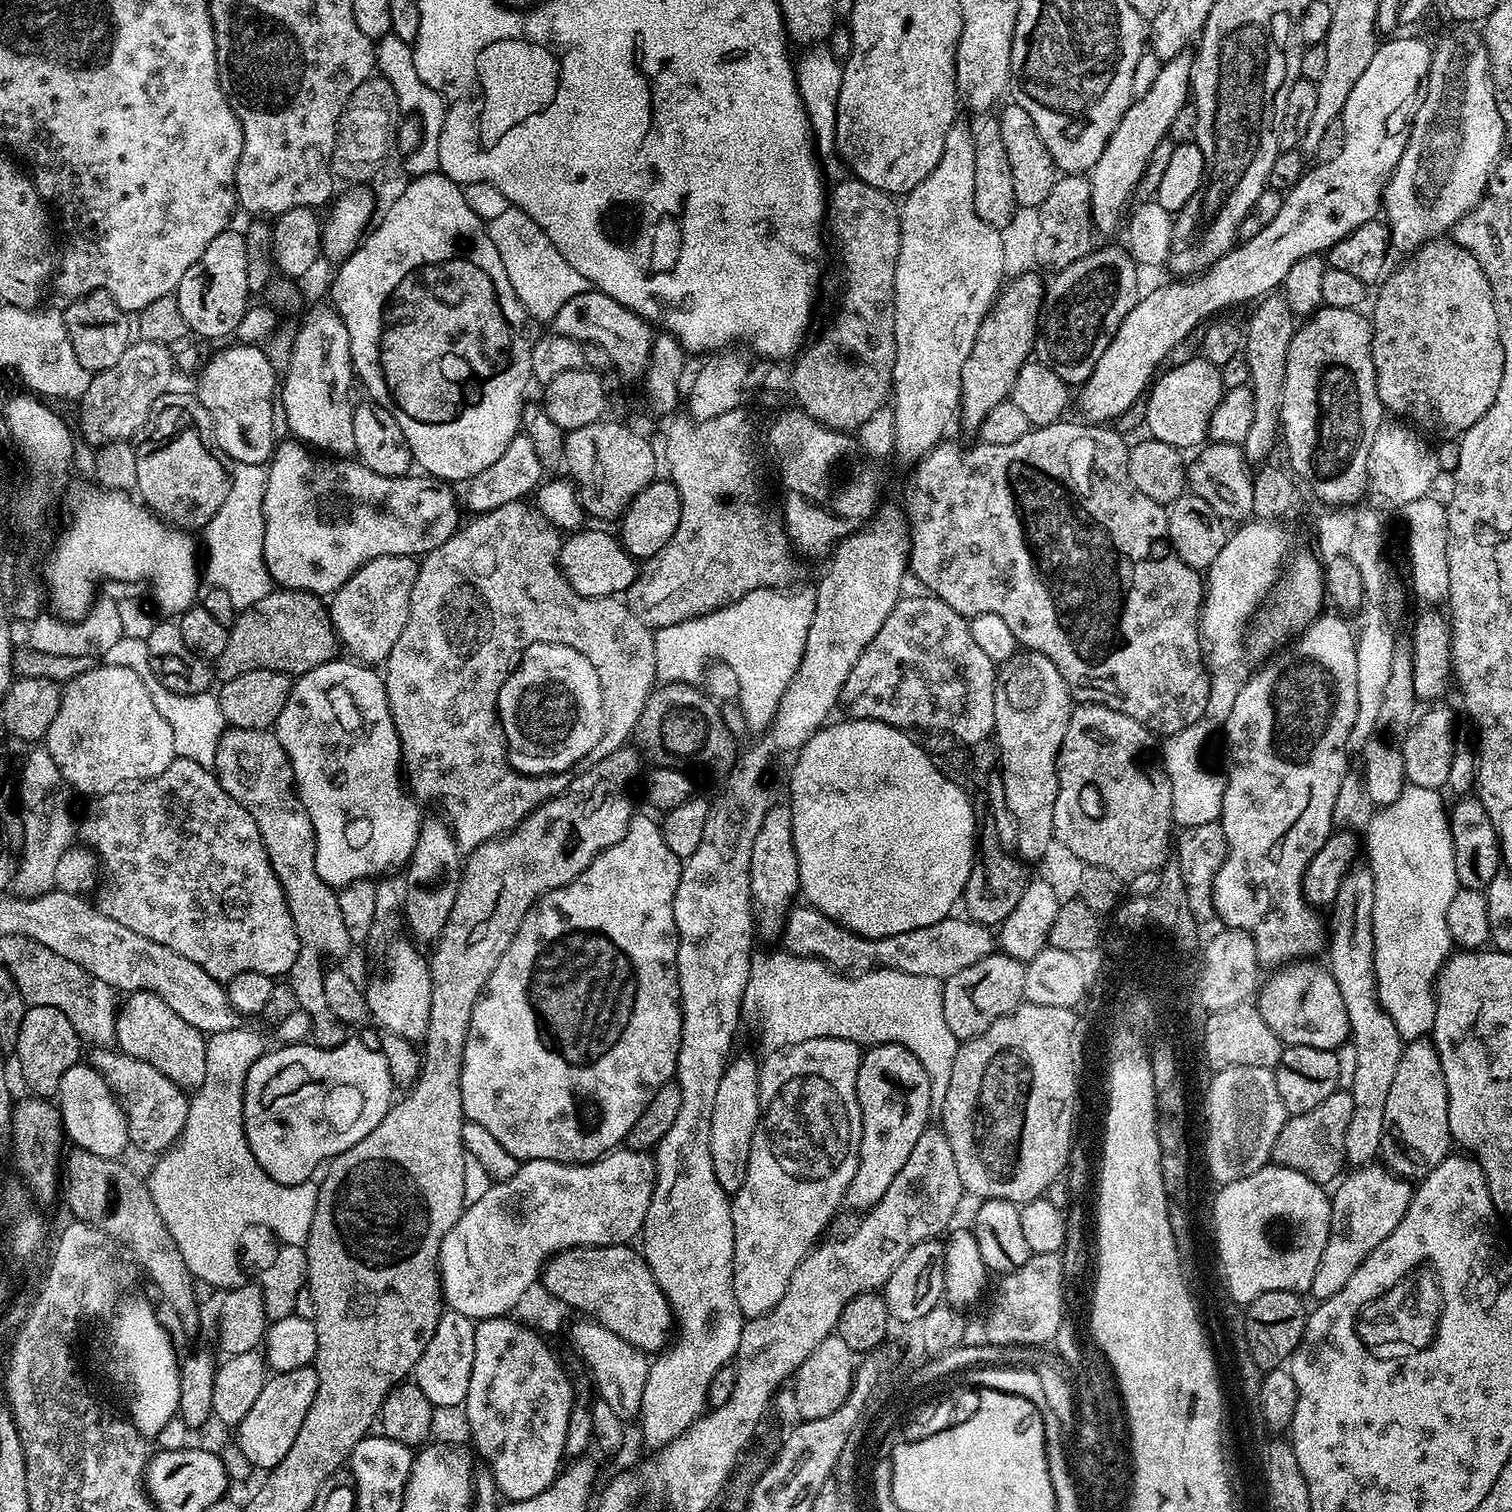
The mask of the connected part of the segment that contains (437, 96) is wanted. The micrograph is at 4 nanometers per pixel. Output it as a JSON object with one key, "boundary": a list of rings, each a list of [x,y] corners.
{"boundary":[[[391,34],[384,36],[376,44],[376,68],[379,75],[388,80],[390,86],[394,88],[401,113],[408,114],[408,111],[412,111],[420,115],[420,145],[408,156],[408,168],[412,171],[411,175],[418,177],[439,169],[438,138],[442,134],[446,105],[443,95],[437,89],[426,86],[422,78],[418,78],[418,66],[414,66],[412,49],[413,45],[402,42],[402,38]]]}

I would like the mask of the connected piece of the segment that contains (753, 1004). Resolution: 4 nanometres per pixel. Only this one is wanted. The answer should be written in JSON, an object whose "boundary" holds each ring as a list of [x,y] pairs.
{"boundary":[[[760,952],[753,953],[750,977],[743,994],[741,1015],[747,1021],[749,1019],[758,1023],[763,1051],[777,1052],[797,1045],[798,1042],[822,1037],[838,1037],[861,1046],[874,1044],[906,1046],[922,1063],[922,1068],[930,1078],[931,1117],[939,1117],[944,1111],[954,1058],[957,1057],[960,1045],[960,1041],[951,1033],[950,1026],[946,1025],[945,1011],[942,1007],[943,981],[930,975],[906,974],[905,971],[883,966],[857,976],[841,974],[823,960],[793,956],[788,952],[782,954],[780,958],[775,958],[772,954],[762,956]]]}

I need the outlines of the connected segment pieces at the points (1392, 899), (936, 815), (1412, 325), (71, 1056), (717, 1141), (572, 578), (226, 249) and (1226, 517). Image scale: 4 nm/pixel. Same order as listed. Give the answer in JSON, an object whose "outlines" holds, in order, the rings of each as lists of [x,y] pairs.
{"outlines":[[[[1405,783],[1402,794],[1398,794],[1398,798],[1393,804],[1383,805],[1372,816],[1372,821],[1368,824],[1368,840],[1366,836],[1366,864],[1372,870],[1374,878],[1374,918],[1372,925],[1374,926],[1374,970],[1376,971],[1376,997],[1380,1000],[1380,1004],[1386,1010],[1388,1017],[1394,1022],[1394,1026],[1398,1030],[1400,1039],[1404,1042],[1409,1040],[1419,1040],[1427,1037],[1434,1026],[1434,1018],[1436,1017],[1436,977],[1440,975],[1441,968],[1444,967],[1448,957],[1453,955],[1454,945],[1452,943],[1452,935],[1450,934],[1450,926],[1446,926],[1446,913],[1450,910],[1450,901],[1454,898],[1454,894],[1460,888],[1458,882],[1458,874],[1456,873],[1456,859],[1454,858],[1454,842],[1450,834],[1450,826],[1448,825],[1449,809],[1444,808],[1444,800],[1440,797],[1441,793],[1435,788],[1423,788],[1422,786],[1414,786]]],[[[843,718],[835,724],[829,722],[818,729],[795,753],[796,765],[792,768],[792,833],[794,850],[798,854],[798,878],[800,892],[807,903],[816,908],[826,918],[840,924],[847,932],[865,936],[867,940],[890,938],[894,934],[906,934],[934,922],[942,922],[953,915],[952,907],[961,903],[964,887],[970,878],[972,861],[978,852],[978,825],[976,812],[968,801],[969,793],[957,786],[952,779],[941,772],[935,759],[923,747],[911,740],[903,728],[895,728],[877,720],[853,720]]],[[[1451,239],[1429,240],[1428,243],[1420,245],[1405,260],[1408,261],[1392,277],[1389,275],[1379,285],[1381,288],[1380,293],[1376,296],[1376,305],[1373,306],[1372,312],[1370,311],[1372,322],[1371,352],[1374,358],[1376,389],[1380,404],[1383,405],[1385,411],[1394,412],[1393,415],[1412,423],[1427,435],[1434,434],[1440,438],[1453,438],[1454,440],[1462,436],[1474,422],[1480,420],[1482,414],[1493,404],[1494,398],[1497,397],[1498,390],[1501,388],[1502,374],[1505,368],[1505,350],[1501,344],[1500,323],[1496,317],[1496,300],[1492,297],[1492,287],[1478,262],[1478,258],[1474,258],[1474,254],[1470,250],[1466,250]]],[[[54,1006],[25,1007],[14,1051],[16,1060],[20,1063],[20,1076],[32,1091],[29,1093],[36,1098],[55,1097],[60,1090],[62,1074],[66,1074],[70,1066],[81,1063],[80,1047],[82,1047],[80,1035],[74,1030],[70,1018],[62,1014],[62,1010]]],[[[738,1056],[722,1074],[722,1082],[718,1082],[714,1118],[710,1118],[710,1158],[714,1158],[714,1178],[718,1178],[718,1186],[729,1194],[735,1194],[746,1182],[750,1146],[760,1121],[760,1064],[752,1056]]],[[[585,527],[576,530],[572,536],[563,541],[560,546],[560,571],[583,596],[616,596],[627,593],[637,578],[638,564],[633,557],[628,555],[624,545],[615,535],[608,532],[599,532],[596,528]]],[[[229,230],[218,234],[210,246],[182,274],[182,282],[174,293],[178,310],[186,318],[189,329],[200,336],[232,336],[238,322],[250,307],[250,293],[246,286],[246,242],[243,231]]],[[[1208,442],[1196,454],[1187,465],[1188,488],[1191,495],[1209,504],[1210,510],[1214,510],[1214,514],[1225,522],[1247,521],[1252,516],[1254,506],[1253,473],[1248,472],[1250,464],[1244,459],[1244,449],[1241,445]]]]}

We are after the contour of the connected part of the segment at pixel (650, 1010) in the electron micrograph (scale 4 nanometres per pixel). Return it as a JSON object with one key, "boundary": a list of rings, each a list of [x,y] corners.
{"boundary":[[[633,815],[622,842],[602,850],[602,854],[598,854],[598,858],[594,858],[594,862],[590,862],[590,866],[586,866],[586,870],[582,870],[582,874],[578,874],[578,878],[574,878],[574,882],[570,882],[558,890],[550,890],[536,901],[535,906],[526,914],[526,918],[522,918],[522,926],[518,926],[518,934],[514,934],[506,954],[502,954],[502,962],[498,962],[494,974],[490,974],[484,992],[474,1006],[474,1014],[470,1018],[470,1034],[466,1038],[464,1047],[462,1078],[460,1079],[464,1119],[470,1123],[478,1123],[482,1126],[482,1130],[488,1130],[498,1140],[502,1148],[508,1150],[519,1162],[553,1160],[559,1164],[591,1164],[601,1156],[607,1156],[609,1152],[619,1149],[627,1141],[630,1126],[634,1126],[634,1122],[638,1122],[638,1118],[642,1118],[642,1110],[646,1110],[646,1106],[650,1106],[650,1098],[654,1098],[654,1094],[658,1094],[658,1090],[662,1090],[662,1086],[675,1077],[678,1048],[682,1038],[682,1010],[680,1009],[680,987],[678,986],[678,942],[680,939],[676,933],[676,923],[674,922],[674,894],[678,890],[681,867],[680,857],[674,854],[674,850],[670,850],[670,846],[666,846],[666,838],[662,838],[659,823],[655,819],[652,821],[648,816]]]}

